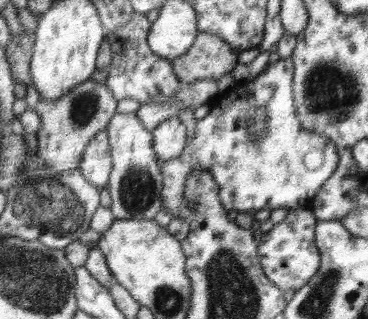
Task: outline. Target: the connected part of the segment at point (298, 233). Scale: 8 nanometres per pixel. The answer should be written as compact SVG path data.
M304 205L290 209L281 223L262 234L258 250L261 263L272 283L283 292L304 287L320 268L322 254L316 244L316 223L310 206Z

